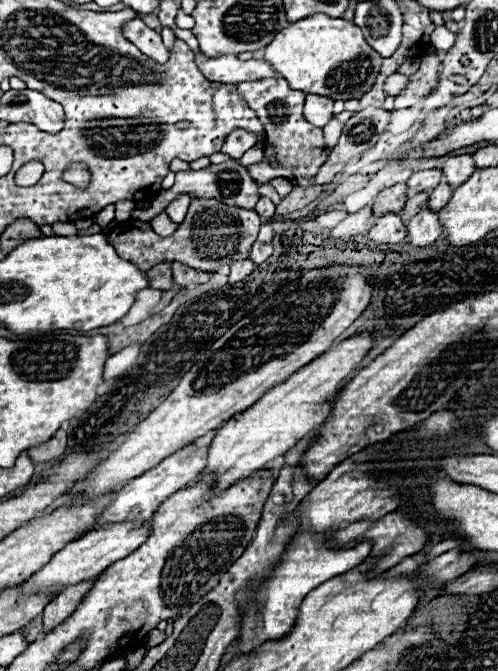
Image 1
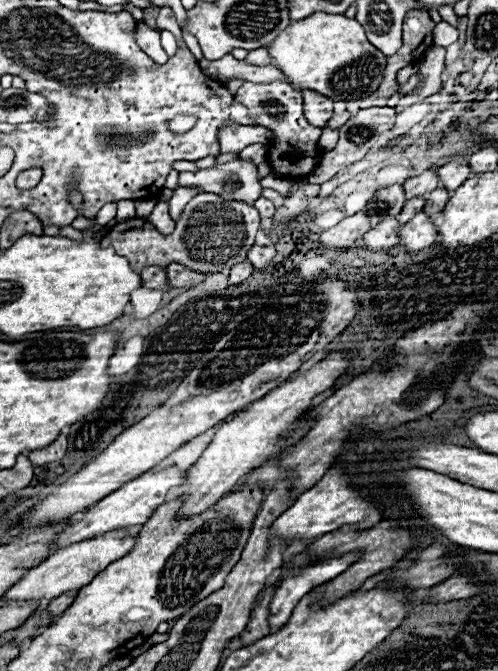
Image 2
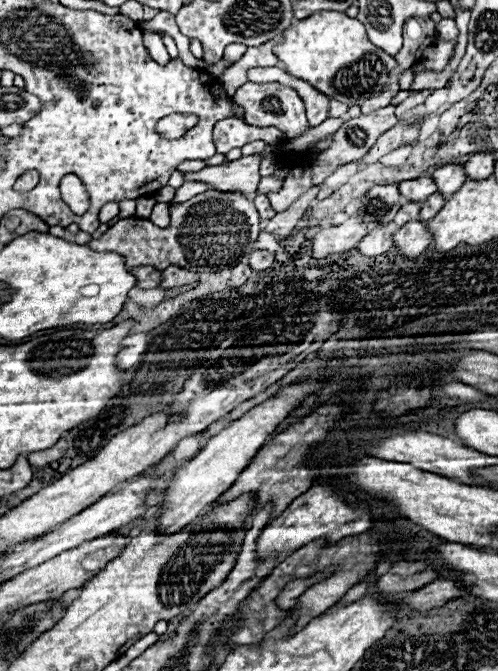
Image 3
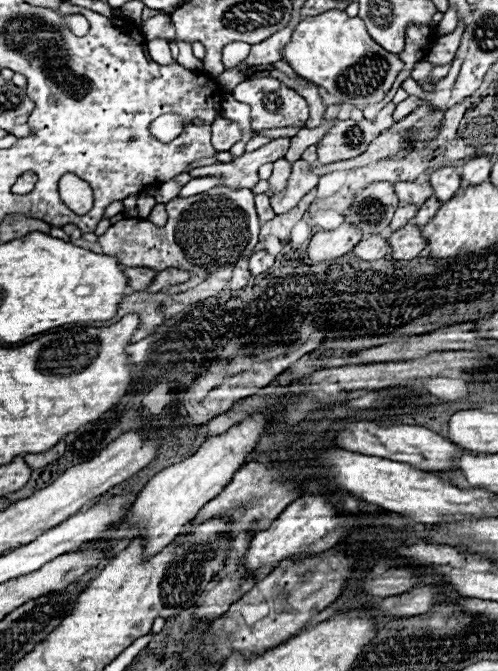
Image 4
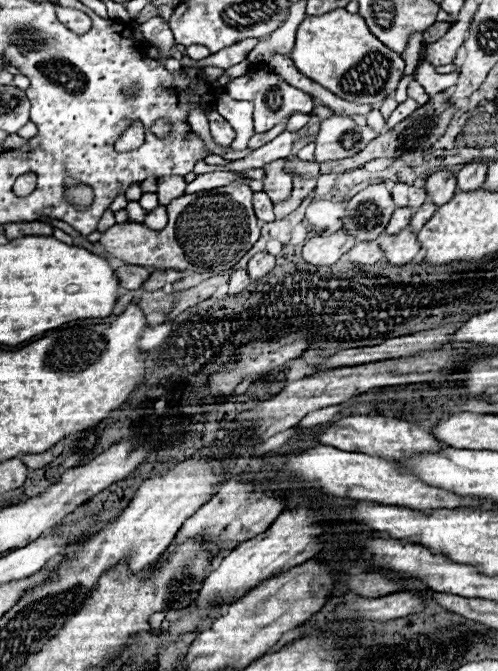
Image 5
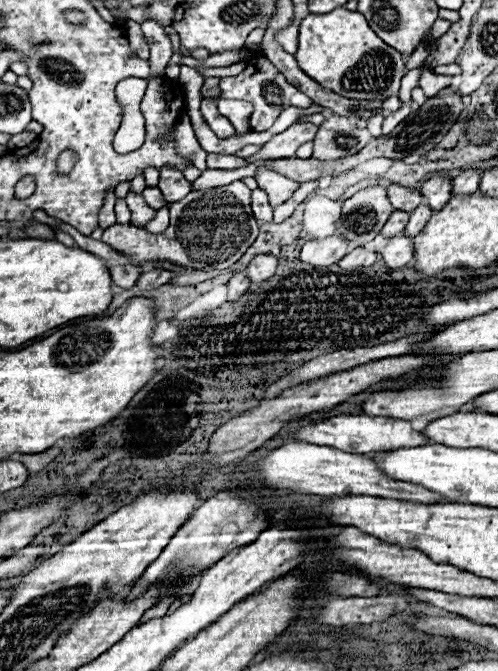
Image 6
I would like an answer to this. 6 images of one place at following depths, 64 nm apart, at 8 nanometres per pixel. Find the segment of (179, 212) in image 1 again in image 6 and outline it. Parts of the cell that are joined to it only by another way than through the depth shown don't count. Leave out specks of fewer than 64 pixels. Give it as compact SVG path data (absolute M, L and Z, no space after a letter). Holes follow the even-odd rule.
M256 164L236 168L236 170L214 170L214 168L210 168L210 170L204 170L198 180L192 182L192 190L208 190L208 188L218 188L218 186L228 186L230 182L242 180L248 176L254 178L256 170L258 170Z

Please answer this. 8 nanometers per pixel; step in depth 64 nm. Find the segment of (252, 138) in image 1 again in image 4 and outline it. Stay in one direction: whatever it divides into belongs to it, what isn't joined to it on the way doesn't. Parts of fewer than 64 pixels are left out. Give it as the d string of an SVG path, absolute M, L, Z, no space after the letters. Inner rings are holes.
M226 118L214 120L214 124L212 124L212 146L218 152L228 152L236 142L240 142L240 138L242 138L242 130L236 122L226 120ZM270 128L270 130L264 130L262 136L276 140L276 138L292 138L296 132L298 132L298 128Z

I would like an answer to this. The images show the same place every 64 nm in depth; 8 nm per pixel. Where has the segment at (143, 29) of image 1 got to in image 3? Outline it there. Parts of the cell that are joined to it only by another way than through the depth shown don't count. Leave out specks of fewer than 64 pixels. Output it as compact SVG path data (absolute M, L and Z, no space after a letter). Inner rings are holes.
M144 30L144 46L146 46L146 50L148 50L148 54L152 56L154 62L166 64L166 62L170 60L170 56L168 56L164 44L162 44L160 34L156 34L156 32L146 32L146 30Z

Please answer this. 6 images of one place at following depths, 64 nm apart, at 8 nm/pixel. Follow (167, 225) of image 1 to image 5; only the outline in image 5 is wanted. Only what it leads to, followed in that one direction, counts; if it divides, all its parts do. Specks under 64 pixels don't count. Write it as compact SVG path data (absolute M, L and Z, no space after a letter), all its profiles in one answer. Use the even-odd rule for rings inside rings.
M156 206L152 212L148 212L148 214L146 214L144 222L146 222L150 228L156 228L156 230L164 228L164 224L168 222L168 216L166 216L166 206Z

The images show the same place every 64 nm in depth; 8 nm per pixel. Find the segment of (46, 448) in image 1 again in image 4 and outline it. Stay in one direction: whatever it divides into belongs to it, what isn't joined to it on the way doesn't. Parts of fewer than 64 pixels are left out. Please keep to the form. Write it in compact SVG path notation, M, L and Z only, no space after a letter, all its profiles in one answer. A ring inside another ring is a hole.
M60 440L54 448L42 452L42 454L26 454L24 460L26 460L26 464L28 464L30 468L44 468L44 466L48 466L50 462L58 460L58 458L64 454L64 450L66 450L66 444L64 444L64 440Z

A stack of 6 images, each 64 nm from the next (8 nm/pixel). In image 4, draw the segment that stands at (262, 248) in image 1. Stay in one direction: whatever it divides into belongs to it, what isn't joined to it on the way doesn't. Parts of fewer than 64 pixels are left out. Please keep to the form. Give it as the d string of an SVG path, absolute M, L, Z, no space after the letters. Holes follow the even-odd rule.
M264 250L254 252L254 254L250 256L250 262L248 262L250 272L252 272L254 276L258 276L258 274L266 272L272 264L274 264L274 256L272 256L272 254L268 254L268 252L264 252Z

